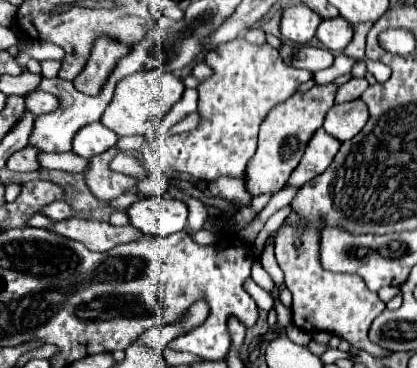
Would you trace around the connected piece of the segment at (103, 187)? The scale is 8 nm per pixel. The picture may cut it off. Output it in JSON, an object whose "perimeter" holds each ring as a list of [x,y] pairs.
{"perimeter":[[[112,147],[106,153],[100,153],[92,159],[88,159],[88,167],[82,173],[88,189],[92,195],[104,203],[112,201],[114,197],[120,197],[132,189],[136,189],[136,179],[128,177],[124,173],[116,173],[110,169],[110,161],[118,155],[118,149]]]}

